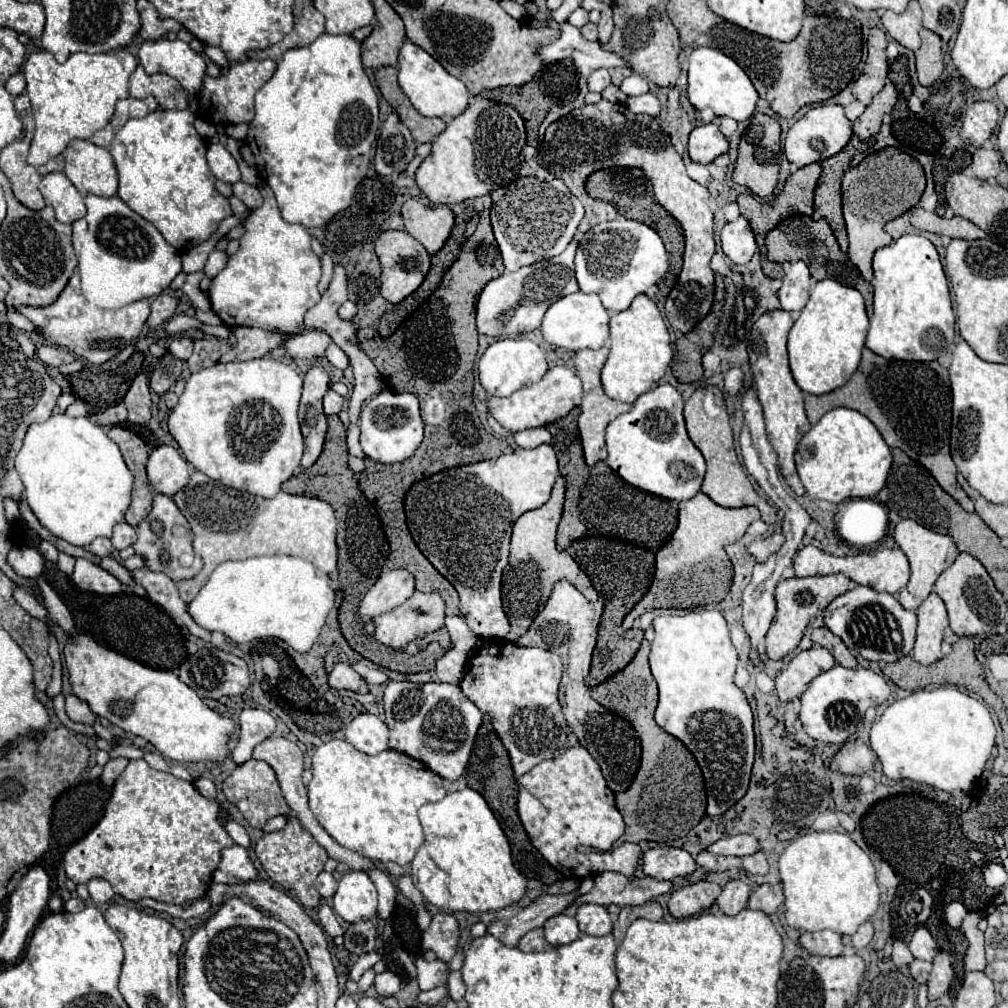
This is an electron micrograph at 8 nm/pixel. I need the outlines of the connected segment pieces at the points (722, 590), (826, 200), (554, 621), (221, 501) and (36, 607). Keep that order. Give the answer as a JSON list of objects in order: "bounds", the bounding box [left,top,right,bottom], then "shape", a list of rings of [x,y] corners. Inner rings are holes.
[{"bounds":[623,493,759,629],"shape":[[[697,493],[689,501],[681,501],[677,529],[655,555],[655,579],[645,597],[623,619],[623,629],[631,629],[633,621],[651,609],[691,609],[723,601],[733,579],[733,567],[723,547],[739,541],[745,535],[749,523],[755,519],[759,519],[759,511],[755,507],[725,509],[715,505],[703,493]]]},{"bounds":[813,135,867,251],"shape":[[[853,135],[851,141],[835,157],[829,157],[827,161],[821,163],[823,173],[815,189],[813,219],[827,219],[827,223],[831,225],[839,241],[841,251],[847,251],[847,233],[845,233],[845,221],[841,213],[841,179],[843,179],[843,173],[849,169],[851,159],[857,153],[863,153],[865,149],[867,149],[867,143]]]},{"bounds":[515,581,641,793],"shape":[[[557,581],[545,609],[533,619],[527,633],[523,637],[519,637],[515,641],[515,645],[549,649],[563,659],[565,673],[563,673],[563,681],[561,681],[559,699],[561,699],[561,707],[563,707],[567,725],[573,729],[579,743],[595,757],[595,761],[599,763],[599,767],[603,771],[607,785],[615,793],[619,793],[619,791],[627,791],[637,775],[639,759],[641,759],[641,743],[639,743],[631,723],[625,721],[623,717],[611,713],[597,701],[593,701],[589,695],[589,689],[585,687],[585,677],[590,672],[593,647],[597,642],[597,627],[599,627],[603,608],[602,600],[587,601],[583,597],[583,593],[577,591],[569,581]]]},{"bounds":[173,471,339,603],"shape":[[[193,471],[187,487],[175,493],[173,501],[187,517],[193,529],[193,549],[205,563],[199,575],[177,583],[179,597],[185,603],[195,599],[199,589],[207,583],[211,571],[223,561],[245,561],[257,555],[295,555],[330,573],[327,574],[329,578],[334,573],[339,575],[335,547],[337,521],[333,507],[317,497],[299,497],[283,491],[279,491],[275,499],[253,497],[249,493],[223,487],[221,483],[211,481],[207,475]]]},{"bounds":[13,587,47,621],"shape":[[[15,587],[13,589],[13,597],[15,597],[15,601],[27,611],[27,613],[31,613],[33,617],[37,617],[37,619],[41,619],[41,621],[45,621],[45,615],[47,615],[47,611],[23,589],[23,587]]]}]

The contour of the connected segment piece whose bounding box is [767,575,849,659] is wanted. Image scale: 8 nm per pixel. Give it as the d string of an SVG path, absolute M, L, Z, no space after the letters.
M825 575L825 577L793 577L785 579L775 589L777 599L777 615L767 631L767 657L769 659L783 659L789 655L801 641L809 621L823 611L835 597L843 595L849 589L849 579L845 575Z

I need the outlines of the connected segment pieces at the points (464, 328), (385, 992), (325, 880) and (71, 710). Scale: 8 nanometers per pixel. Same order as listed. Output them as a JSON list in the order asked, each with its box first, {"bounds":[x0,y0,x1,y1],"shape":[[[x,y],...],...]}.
[{"bounds":[359,211,513,615],"shape":[[[483,211],[475,233],[463,243],[459,259],[449,267],[435,293],[421,307],[417,307],[415,313],[409,315],[391,337],[373,337],[361,343],[361,349],[371,357],[389,389],[393,387],[397,393],[413,391],[417,395],[425,423],[425,439],[407,461],[383,465],[365,459],[365,471],[359,475],[359,489],[375,505],[383,525],[387,525],[385,533],[391,545],[387,567],[407,569],[413,573],[419,591],[429,593],[437,589],[447,603],[447,615],[459,615],[459,595],[413,543],[405,525],[403,497],[405,491],[419,479],[431,477],[449,467],[469,465],[513,451],[505,439],[485,431],[473,405],[473,359],[477,355],[475,301],[483,285],[501,273],[503,261],[491,231],[489,211]]]},{"bounds":[375,971,401,997],"shape":[[[385,971],[375,975],[375,989],[381,997],[391,997],[401,990],[401,978],[393,971]]]},{"bounds":[315,871,337,899],"shape":[[[323,871],[323,873],[321,873],[317,879],[315,879],[315,889],[319,891],[319,895],[321,895],[321,897],[325,897],[325,899],[331,899],[331,897],[335,895],[337,881],[333,879],[333,875],[331,875],[331,873]]]},{"bounds":[65,695,95,725],"shape":[[[69,695],[69,697],[67,697],[65,711],[67,711],[67,715],[69,715],[71,721],[85,723],[85,725],[95,725],[95,715],[93,715],[93,711],[89,709],[89,705],[87,705],[85,701],[77,699],[75,695]]]}]

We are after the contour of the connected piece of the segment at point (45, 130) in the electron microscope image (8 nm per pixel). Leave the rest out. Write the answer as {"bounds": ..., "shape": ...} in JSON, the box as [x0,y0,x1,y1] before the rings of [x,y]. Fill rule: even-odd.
{"bounds":[23,49,139,165],"shape":[[[113,49],[107,53],[73,53],[65,63],[57,63],[55,57],[49,51],[37,51],[31,53],[29,59],[23,65],[23,75],[27,79],[25,93],[29,95],[29,105],[33,113],[33,136],[31,137],[31,149],[29,149],[29,163],[31,165],[45,165],[58,158],[63,149],[73,141],[73,139],[91,139],[95,131],[103,129],[115,111],[115,103],[119,99],[129,97],[129,75],[135,71],[139,65],[137,57],[125,49]]]}

